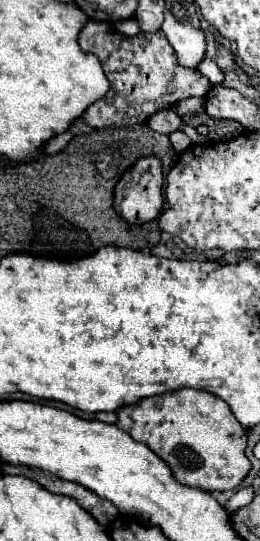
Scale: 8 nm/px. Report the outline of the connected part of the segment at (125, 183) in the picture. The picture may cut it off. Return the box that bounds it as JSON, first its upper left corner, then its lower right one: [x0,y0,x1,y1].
[114,156,162,224]

